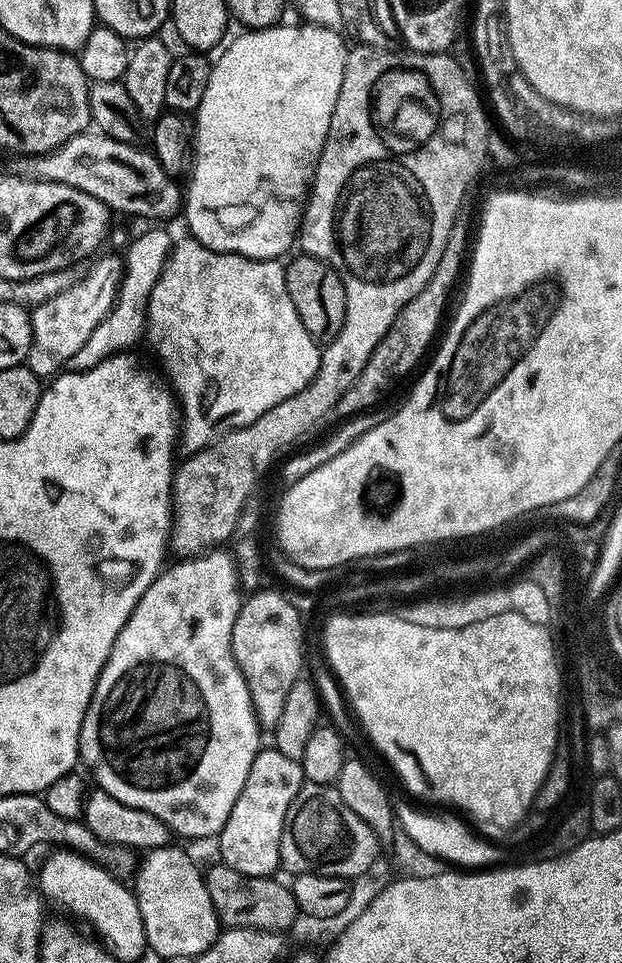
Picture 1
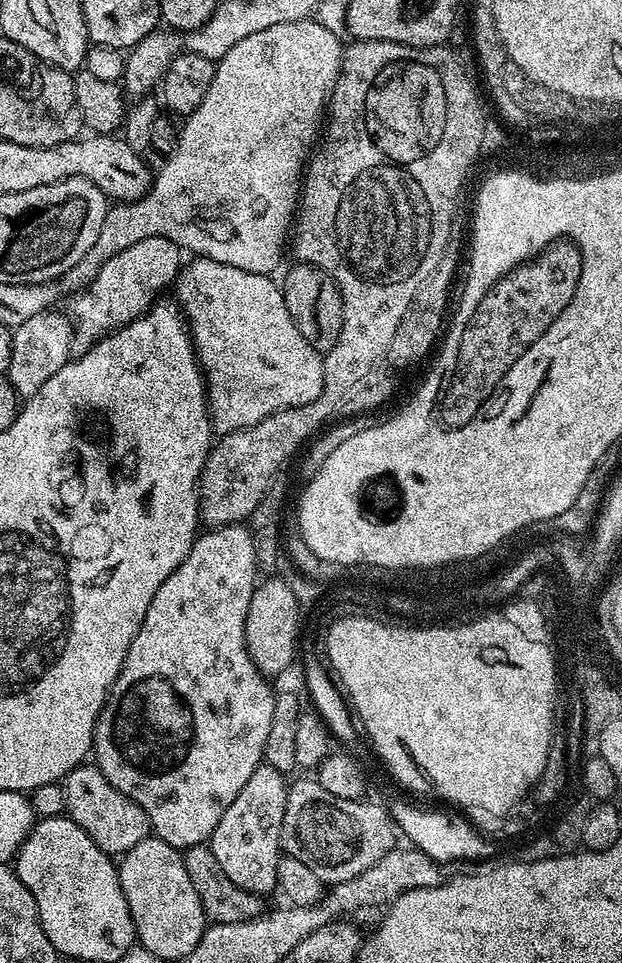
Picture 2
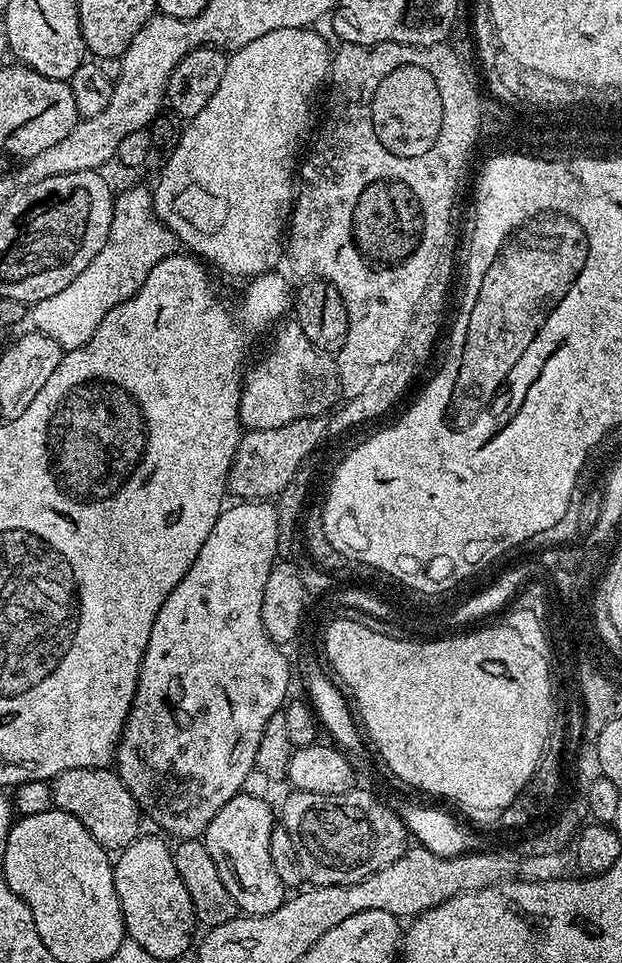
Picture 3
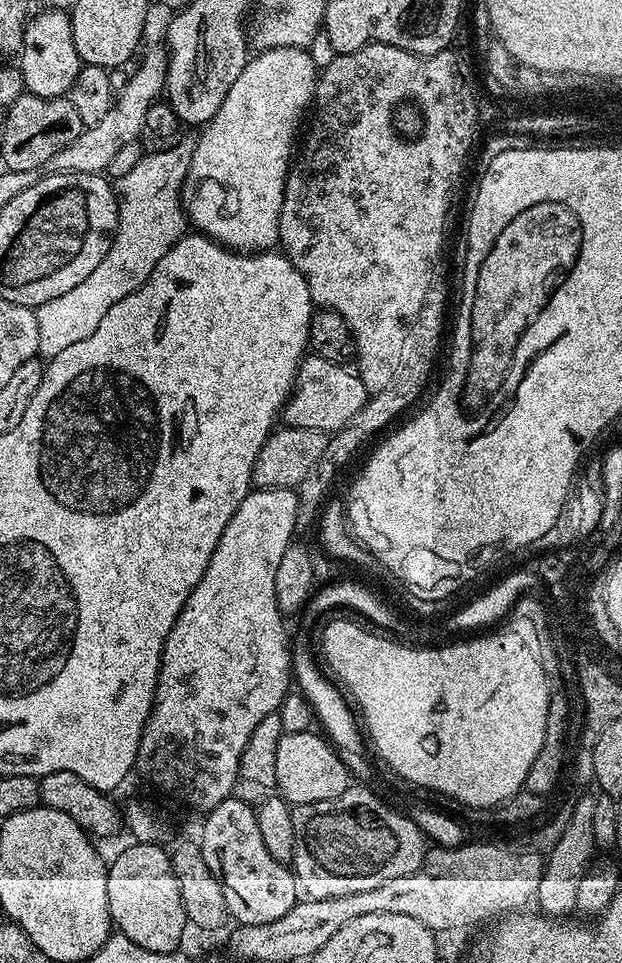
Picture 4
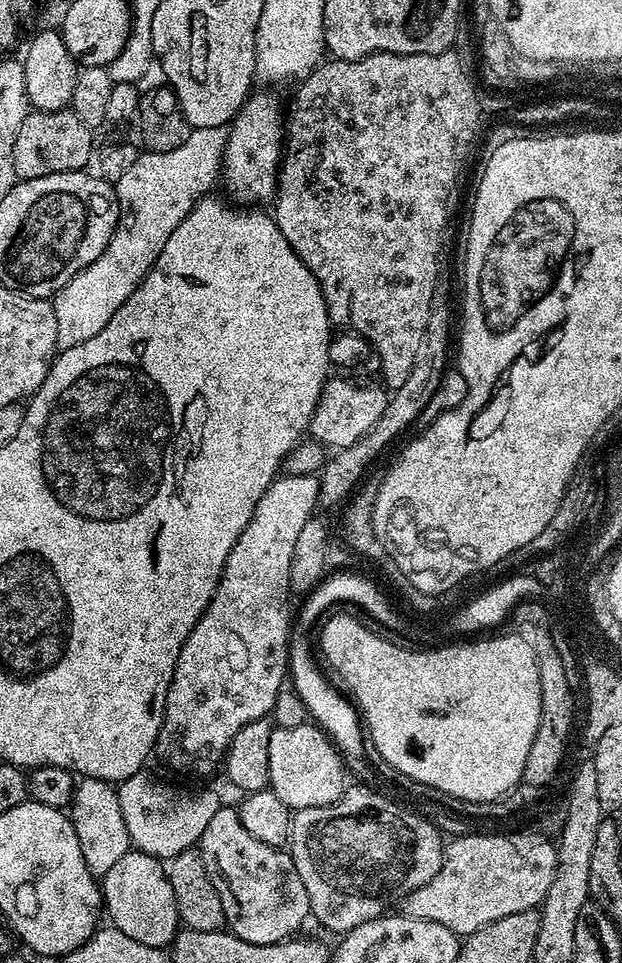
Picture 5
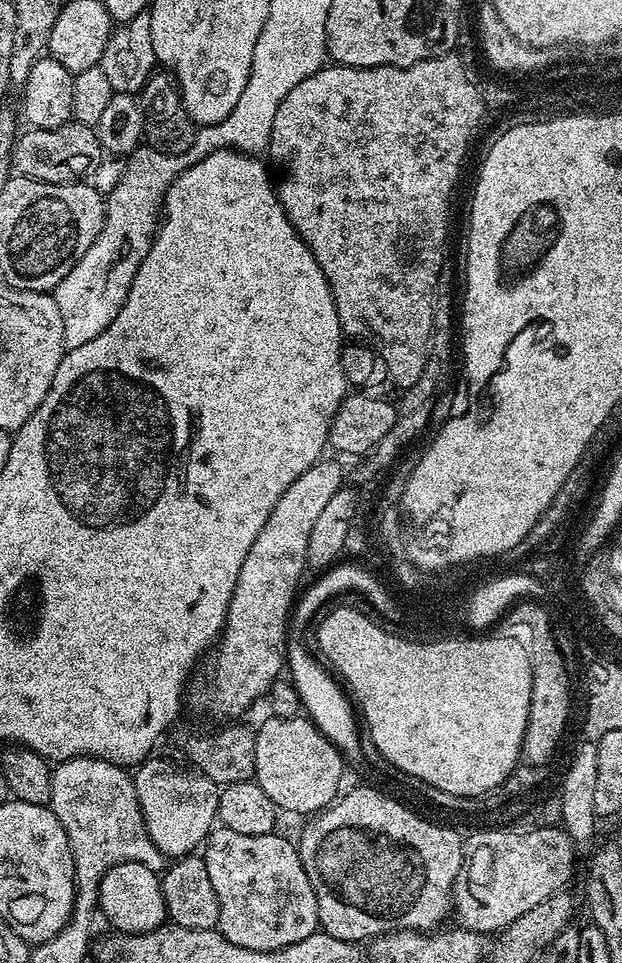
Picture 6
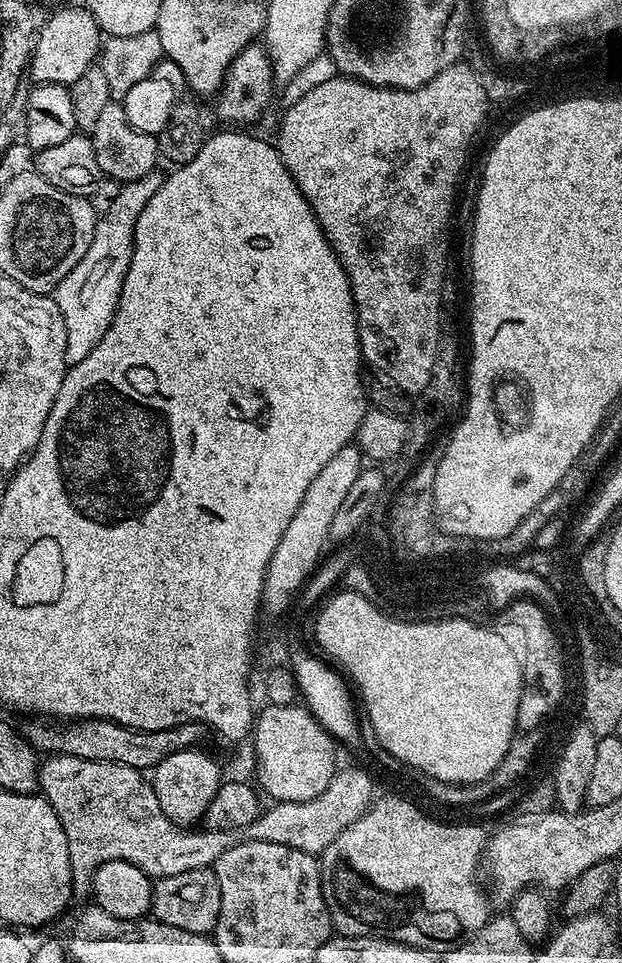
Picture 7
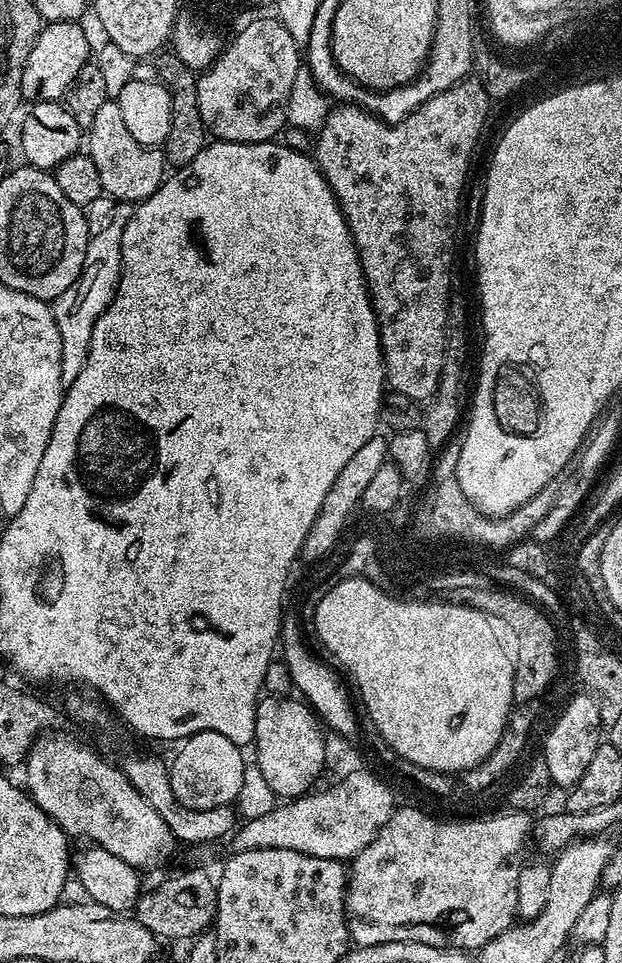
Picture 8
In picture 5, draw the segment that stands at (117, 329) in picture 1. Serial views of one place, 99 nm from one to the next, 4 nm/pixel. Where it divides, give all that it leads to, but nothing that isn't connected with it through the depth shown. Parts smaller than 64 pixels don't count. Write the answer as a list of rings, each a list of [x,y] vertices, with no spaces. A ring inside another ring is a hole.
[[[227,127],[194,128],[186,142],[176,150],[165,153],[141,151],[137,161],[130,166],[130,170],[114,183],[116,198],[120,201],[120,217],[106,250],[102,250],[102,254],[98,254],[98,258],[94,258],[90,266],[74,274],[74,278],[70,278],[70,282],[66,282],[66,286],[62,286],[62,290],[51,297],[50,303],[58,324],[57,349],[78,346],[78,342],[87,342],[89,338],[94,338],[94,334],[98,334],[98,330],[102,330],[106,322],[110,322],[110,318],[118,314],[118,306],[122,306],[122,302],[126,302],[126,298],[134,294],[134,290],[144,281],[144,277],[152,271],[158,254],[162,254],[162,246],[166,246],[170,234],[178,230],[182,218],[190,214],[197,200],[213,191],[212,183],[215,180],[217,183],[222,172],[224,147],[227,141]]]

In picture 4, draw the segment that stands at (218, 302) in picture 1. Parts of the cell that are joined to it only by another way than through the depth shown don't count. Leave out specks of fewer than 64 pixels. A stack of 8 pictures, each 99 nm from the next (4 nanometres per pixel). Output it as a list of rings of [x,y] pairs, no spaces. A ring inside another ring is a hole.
[[[315,354],[305,355],[300,364],[300,372],[296,376],[296,385],[292,387],[292,395],[282,409],[283,423],[289,428],[318,430],[325,434],[347,428],[351,419],[367,403],[370,388],[360,381],[355,371],[347,372],[344,366],[343,363],[327,360]]]

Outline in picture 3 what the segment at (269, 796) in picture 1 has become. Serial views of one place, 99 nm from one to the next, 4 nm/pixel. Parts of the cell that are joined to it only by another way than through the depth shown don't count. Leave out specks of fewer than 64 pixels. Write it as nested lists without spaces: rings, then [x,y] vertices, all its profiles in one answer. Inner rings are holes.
[[[241,790],[214,814],[204,831],[202,842],[214,866],[218,866],[218,878],[222,878],[222,886],[226,886],[230,898],[234,898],[237,909],[245,916],[269,916],[285,902],[284,883],[274,874],[270,862],[270,834],[277,824],[277,813],[276,816],[272,813],[262,797]]]

